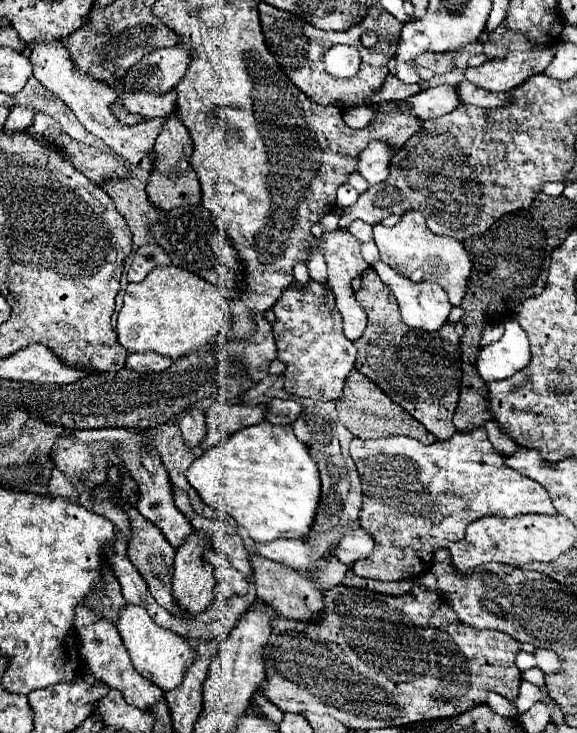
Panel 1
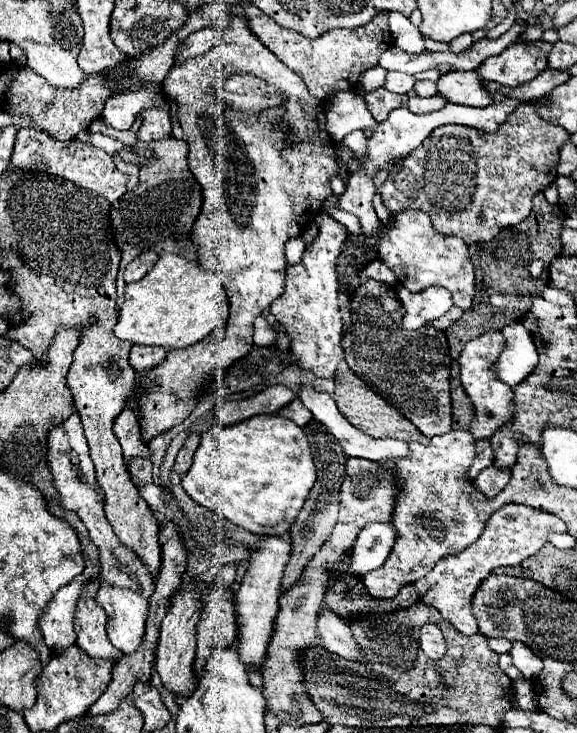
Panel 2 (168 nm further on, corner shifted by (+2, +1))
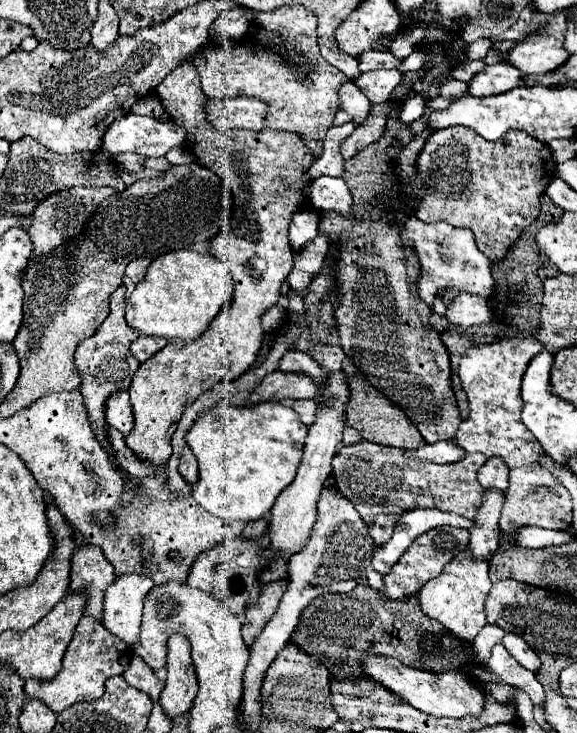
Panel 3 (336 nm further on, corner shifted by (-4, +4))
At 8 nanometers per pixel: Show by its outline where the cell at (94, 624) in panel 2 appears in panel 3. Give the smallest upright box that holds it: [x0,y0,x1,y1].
[69,544,115,620]

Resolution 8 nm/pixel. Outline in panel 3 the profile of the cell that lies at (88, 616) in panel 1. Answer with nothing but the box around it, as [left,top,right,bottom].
[103,574,153,646]

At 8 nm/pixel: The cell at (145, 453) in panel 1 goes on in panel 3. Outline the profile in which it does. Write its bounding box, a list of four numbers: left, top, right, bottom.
[105,392,133,434]

